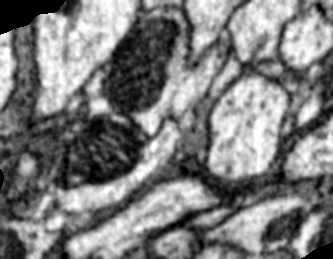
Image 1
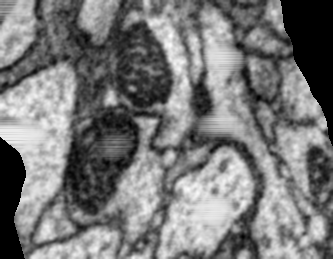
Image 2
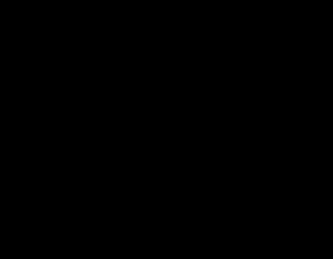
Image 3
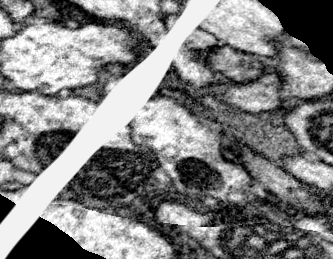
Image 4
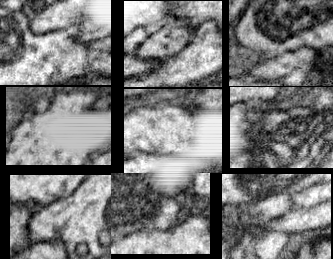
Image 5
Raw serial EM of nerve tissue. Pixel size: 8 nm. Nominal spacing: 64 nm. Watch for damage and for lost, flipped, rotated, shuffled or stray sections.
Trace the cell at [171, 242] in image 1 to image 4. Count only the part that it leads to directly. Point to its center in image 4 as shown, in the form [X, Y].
[238, 67]

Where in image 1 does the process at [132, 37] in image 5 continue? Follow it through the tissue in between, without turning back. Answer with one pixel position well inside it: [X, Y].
[205, 219]

